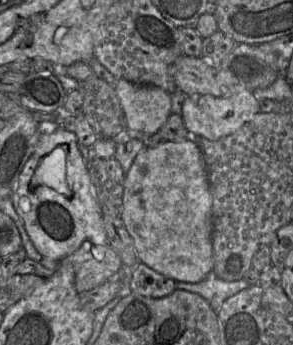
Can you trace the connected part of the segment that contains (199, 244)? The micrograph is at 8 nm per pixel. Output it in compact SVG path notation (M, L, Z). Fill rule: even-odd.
M194 140L162 141L141 151L125 175L121 213L139 262L176 282L203 281L214 268L212 205L206 163L199 145Z

